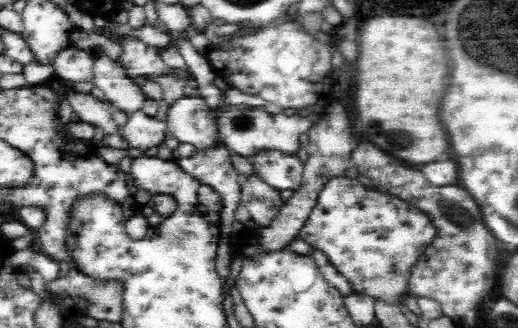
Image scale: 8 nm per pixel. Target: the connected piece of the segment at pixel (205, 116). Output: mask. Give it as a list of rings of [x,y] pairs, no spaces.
[[[201,96],[175,100],[167,108],[165,126],[167,134],[179,140],[179,144],[193,144],[197,150],[211,148],[219,142],[217,120],[213,120],[213,112]]]

